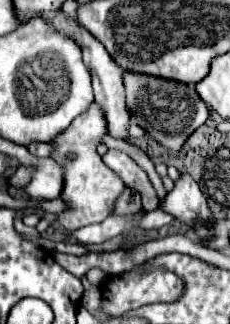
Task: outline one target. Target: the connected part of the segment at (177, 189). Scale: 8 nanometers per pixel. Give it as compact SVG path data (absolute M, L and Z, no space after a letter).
M181 171L179 181L175 181L173 191L167 193L159 208L165 213L175 215L179 221L187 225L195 225L201 221L205 223L213 217L197 181L193 181L193 177L187 171Z

